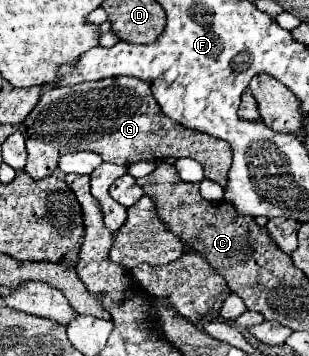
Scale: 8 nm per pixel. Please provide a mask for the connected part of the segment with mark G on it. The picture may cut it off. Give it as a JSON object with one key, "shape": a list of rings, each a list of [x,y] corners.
{"shape":[[[106,78],[74,88],[46,88],[36,108],[22,122],[26,132],[28,162],[22,168],[34,180],[42,180],[58,168],[58,158],[68,152],[94,150],[104,162],[130,166],[142,160],[160,162],[166,158],[194,158],[202,164],[204,176],[220,186],[226,184],[232,164],[230,144],[210,134],[188,130],[166,118],[150,92],[150,84],[138,78]]]}

